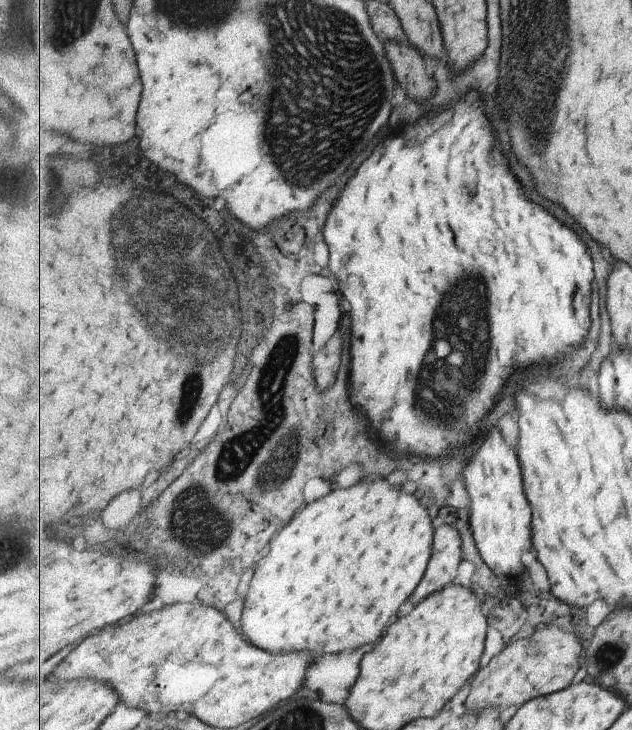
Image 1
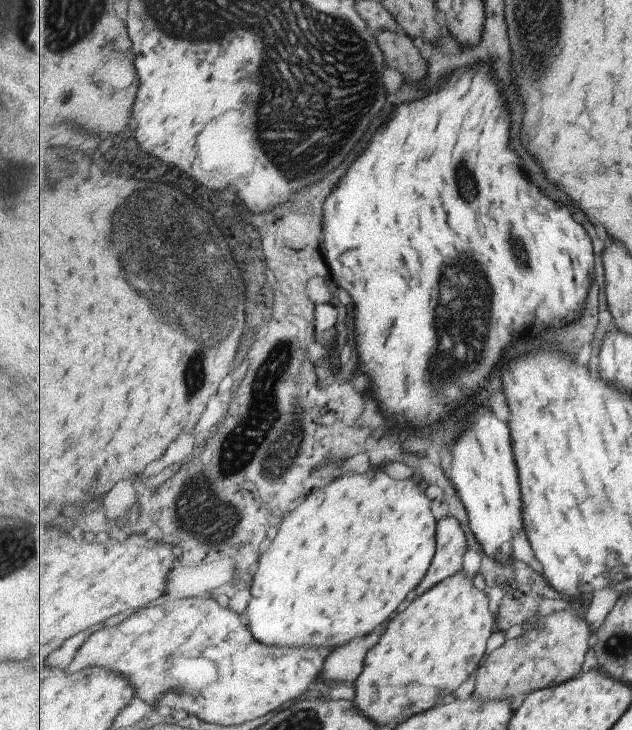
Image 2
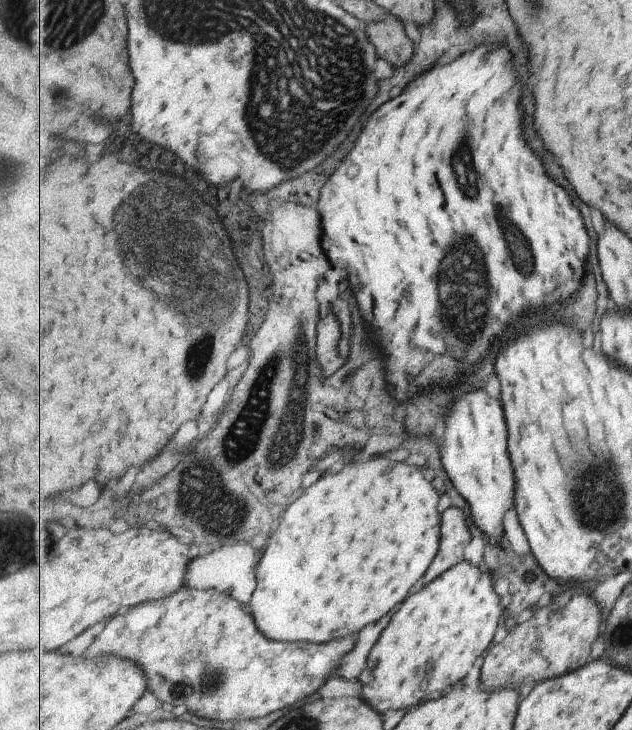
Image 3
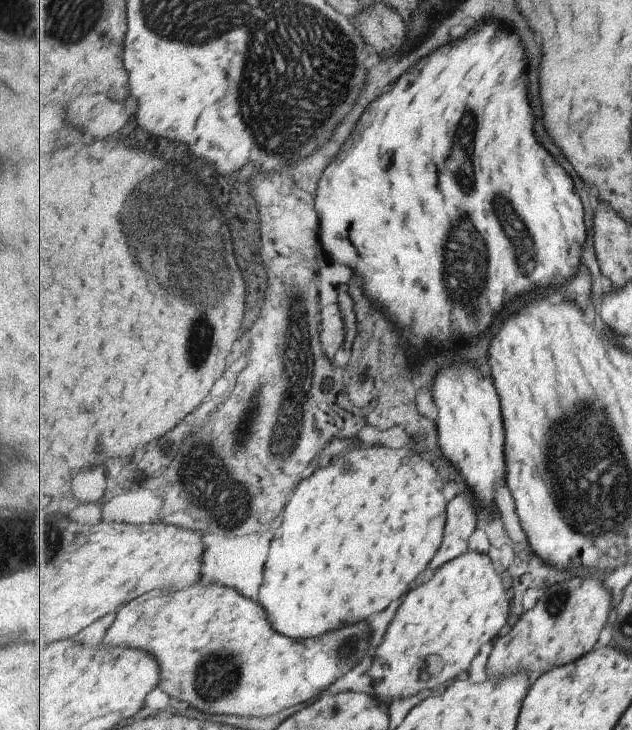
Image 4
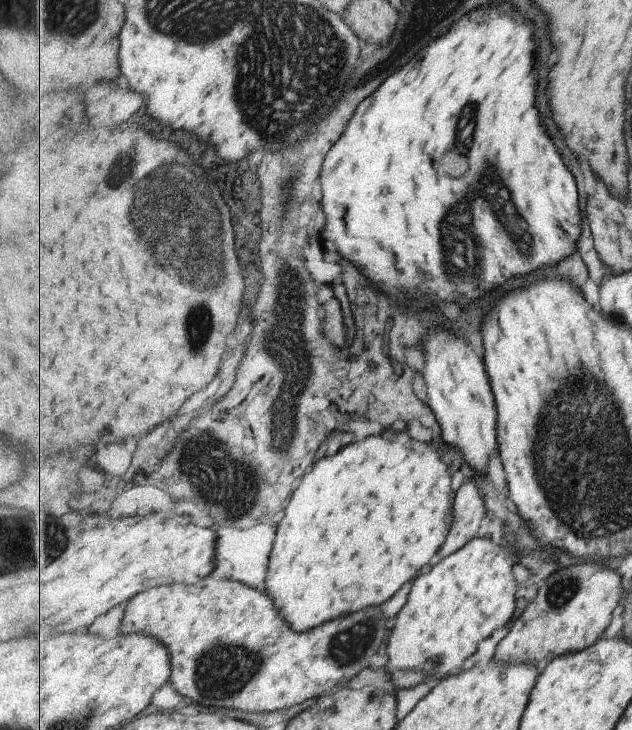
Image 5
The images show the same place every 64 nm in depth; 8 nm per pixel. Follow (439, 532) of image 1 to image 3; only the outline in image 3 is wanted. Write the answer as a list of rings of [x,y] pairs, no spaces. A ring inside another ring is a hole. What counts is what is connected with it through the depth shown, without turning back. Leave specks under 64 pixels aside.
[[[449,507],[443,514],[445,522],[441,520],[440,551],[432,562],[432,566],[425,573],[421,584],[417,584],[419,592],[433,584],[441,574],[449,572],[457,564],[465,562],[465,546],[471,542],[475,530],[469,526],[469,520],[465,518],[461,508]]]

